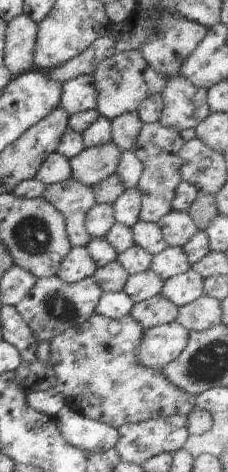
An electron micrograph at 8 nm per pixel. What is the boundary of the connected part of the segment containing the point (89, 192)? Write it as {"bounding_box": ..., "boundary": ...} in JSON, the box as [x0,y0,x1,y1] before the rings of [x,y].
{"bounding_box":[42,178,96,247],"boundary":[[[69,178],[46,186],[42,196],[63,214],[72,247],[86,247],[92,237],[84,221],[86,213],[96,204],[92,187]]]}

